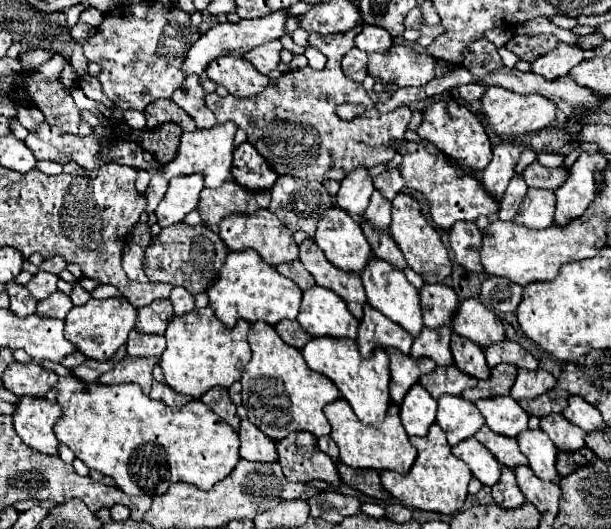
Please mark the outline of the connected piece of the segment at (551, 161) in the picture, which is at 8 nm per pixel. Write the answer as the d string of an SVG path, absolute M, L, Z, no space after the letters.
M537 153L537 160L547 168L557 168L563 165L566 155L564 154L549 154Z

